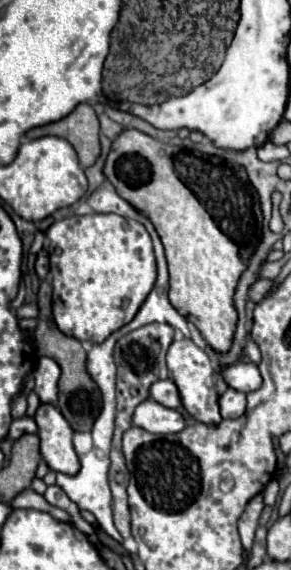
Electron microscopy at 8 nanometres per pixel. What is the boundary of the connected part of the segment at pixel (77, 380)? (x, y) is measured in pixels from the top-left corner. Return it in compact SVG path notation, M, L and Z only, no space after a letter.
M47 281L41 283L39 293L37 293L37 305L39 305L39 323L37 329L33 331L33 343L37 353L47 355L47 357L55 357L55 361L59 361L61 365L61 379L59 379L59 403L57 409L63 413L63 417L69 421L69 425L73 427L73 431L91 431L93 423L101 411L101 391L95 385L95 381L89 377L87 369L85 369L85 359L87 353L81 347L81 341L67 337L65 333L61 333L53 321L53 313L51 313L51 285Z

